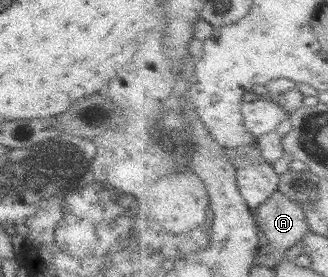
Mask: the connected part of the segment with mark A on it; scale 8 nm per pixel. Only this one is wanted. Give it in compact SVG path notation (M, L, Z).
M282 190L262 204L256 216L265 236L262 249L268 254L279 257L290 254L311 232L304 209L296 201L289 200Z

